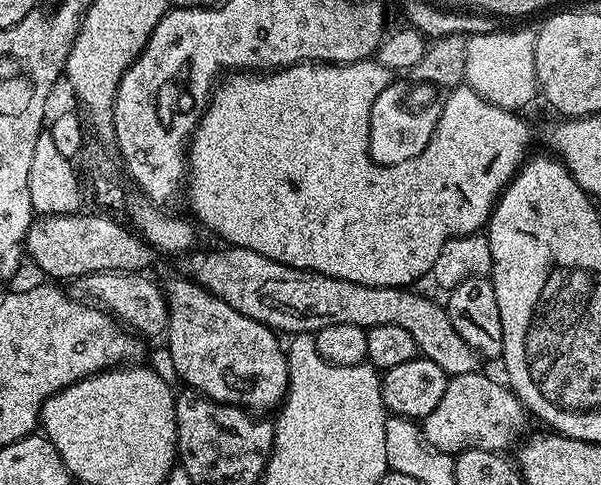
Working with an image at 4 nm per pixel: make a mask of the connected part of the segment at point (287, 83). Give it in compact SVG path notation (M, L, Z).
M376 60L365 62L295 62L292 66L269 72L234 72L217 83L198 127L188 143L188 190L190 186L190 210L211 230L223 238L223 243L248 248L268 256L280 264L288 264L301 270L315 270L324 276L348 280L365 286L400 286L410 288L417 278L431 273L440 248L452 237L477 234L489 223L494 213L494 203L505 190L511 178L527 161L526 149L530 146L530 126L521 113L505 110L484 100L468 85L453 87L444 98L442 115L424 148L412 160L395 166L381 166L370 159L370 113L376 96L392 81L391 71Z

